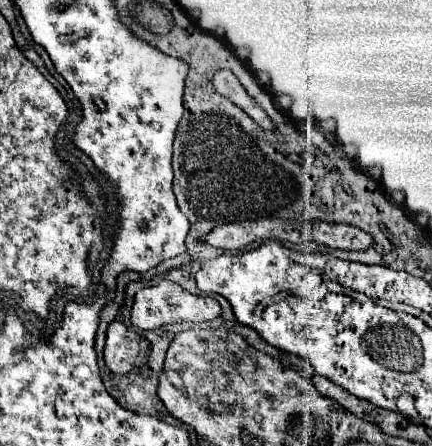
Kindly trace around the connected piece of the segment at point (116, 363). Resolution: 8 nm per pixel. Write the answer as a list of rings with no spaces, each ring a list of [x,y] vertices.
[[[122,321],[110,323],[104,347],[106,367],[118,375],[132,371],[139,353],[140,339],[140,335],[128,329]]]

